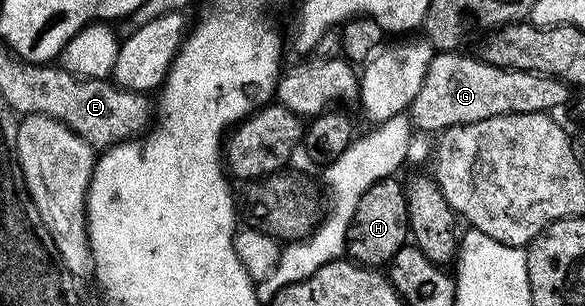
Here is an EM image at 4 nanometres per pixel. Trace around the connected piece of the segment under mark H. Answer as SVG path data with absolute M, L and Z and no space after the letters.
M392 177L375 181L363 193L346 235L345 250L352 262L360 263L363 267L381 269L393 260L395 253L399 253L401 247L406 246L411 235L409 214L407 213L405 188L402 180L398 179Z

